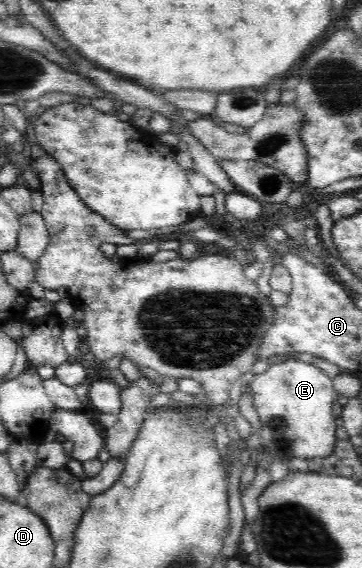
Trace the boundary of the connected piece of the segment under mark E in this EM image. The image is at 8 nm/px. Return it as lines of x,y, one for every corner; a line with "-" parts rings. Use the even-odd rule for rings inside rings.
288,357
286,361
272,364
265,372
255,375
249,385
254,409
263,425
260,441
268,455
262,459
268,463
288,463
295,457
317,460
334,451
337,426
332,403
338,393
326,372
296,357

